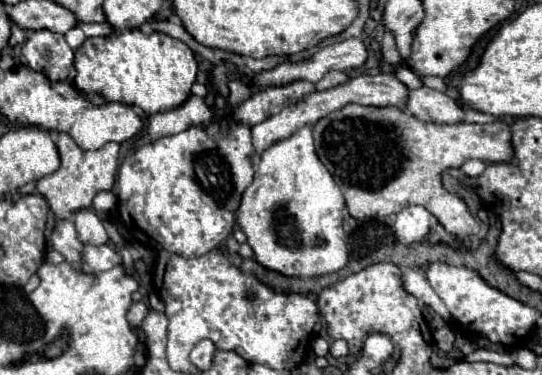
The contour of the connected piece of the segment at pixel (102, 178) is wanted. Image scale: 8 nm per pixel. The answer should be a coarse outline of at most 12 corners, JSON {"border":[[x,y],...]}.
{"border":[[60,133],[60,169],[36,191],[56,219],[112,191],[120,145],[80,149]]}

